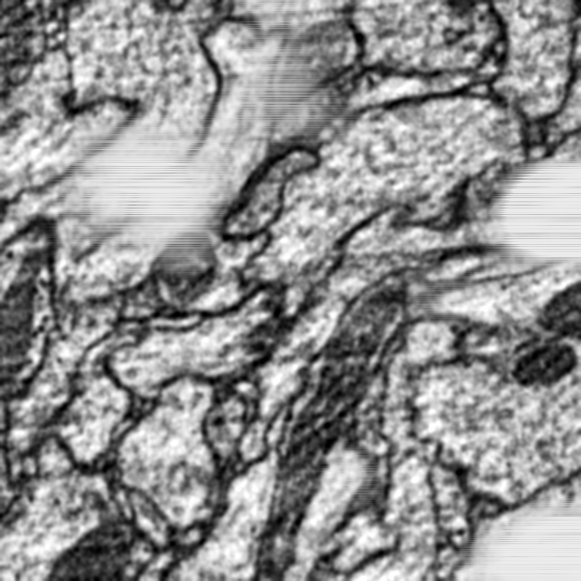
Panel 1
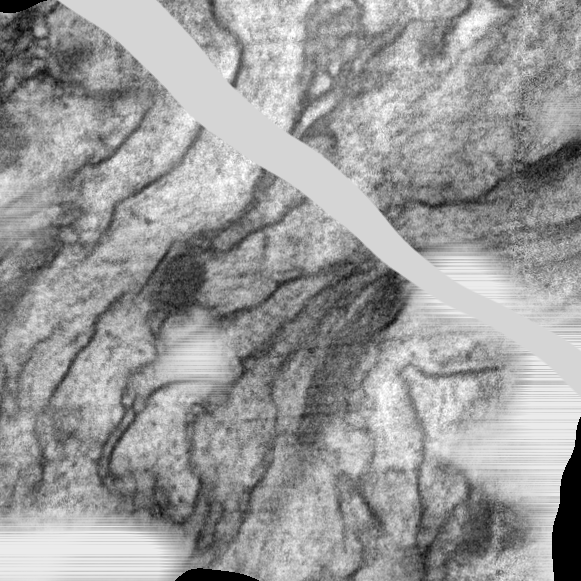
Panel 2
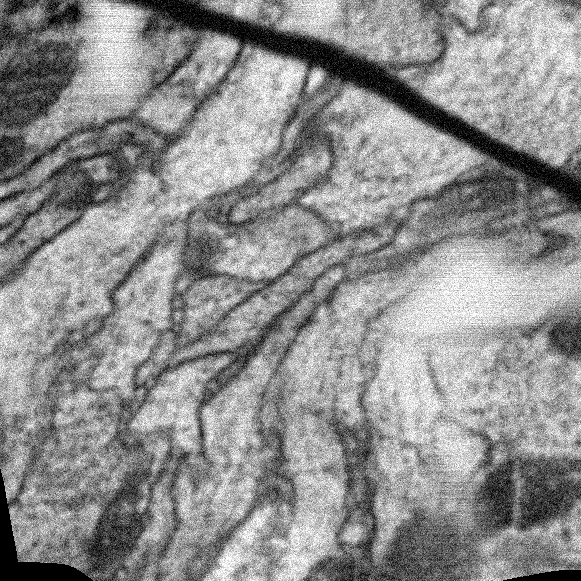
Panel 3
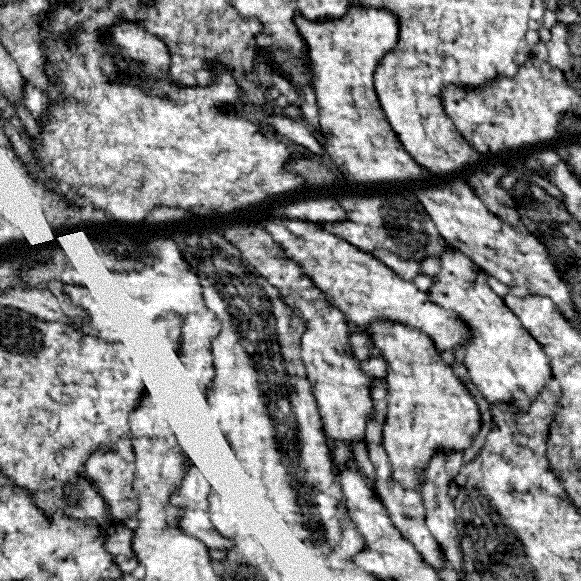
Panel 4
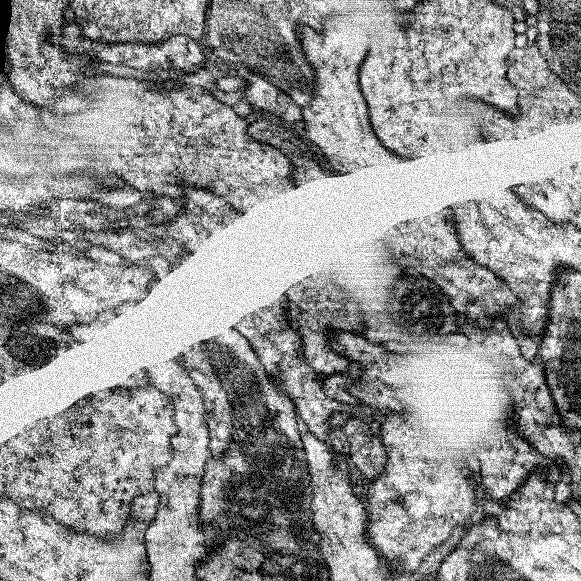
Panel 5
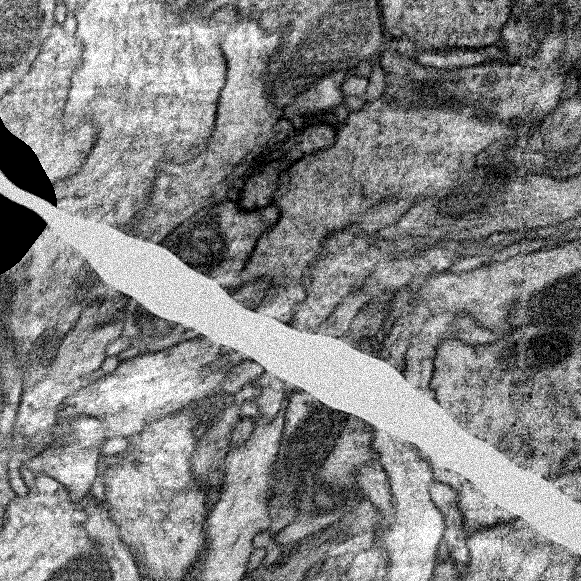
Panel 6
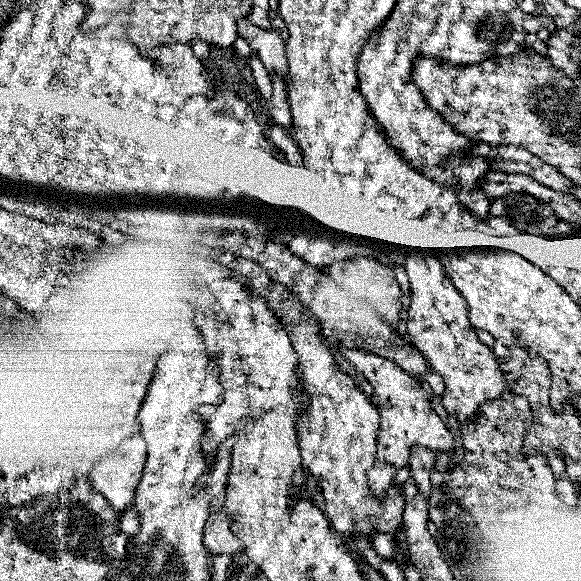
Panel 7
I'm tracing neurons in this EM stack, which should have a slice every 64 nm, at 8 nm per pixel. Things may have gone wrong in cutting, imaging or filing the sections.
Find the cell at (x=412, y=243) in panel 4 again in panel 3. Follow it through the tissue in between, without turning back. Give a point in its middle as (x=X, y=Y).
(x=269, y=249)

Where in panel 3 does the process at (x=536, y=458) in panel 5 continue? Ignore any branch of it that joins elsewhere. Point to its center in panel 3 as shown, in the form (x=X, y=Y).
(x=143, y=303)

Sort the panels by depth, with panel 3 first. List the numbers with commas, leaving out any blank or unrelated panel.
3, 7, 2, 4, 1, 5, 6

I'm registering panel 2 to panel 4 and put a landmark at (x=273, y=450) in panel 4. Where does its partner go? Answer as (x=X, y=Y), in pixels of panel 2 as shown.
(x=306, y=499)

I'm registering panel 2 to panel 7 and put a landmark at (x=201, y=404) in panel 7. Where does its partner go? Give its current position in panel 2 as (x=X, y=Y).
(x=363, y=430)

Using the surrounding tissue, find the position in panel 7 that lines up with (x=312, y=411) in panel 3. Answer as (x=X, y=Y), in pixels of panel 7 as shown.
(x=269, y=411)

